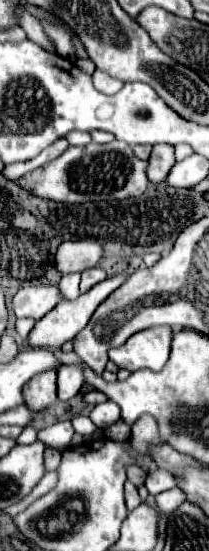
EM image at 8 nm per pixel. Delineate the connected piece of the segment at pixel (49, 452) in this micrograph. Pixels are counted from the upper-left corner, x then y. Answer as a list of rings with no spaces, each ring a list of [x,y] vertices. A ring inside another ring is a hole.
[[[50,447],[47,448],[44,454],[44,464],[47,472],[55,470],[56,461],[57,461],[57,468],[58,468],[61,462],[61,452]],[[54,455],[57,455],[57,460]]]

